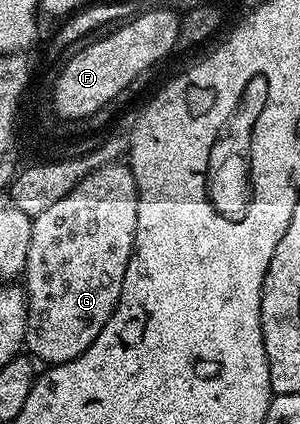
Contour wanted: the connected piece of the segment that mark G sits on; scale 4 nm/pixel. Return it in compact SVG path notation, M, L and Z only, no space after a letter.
M108 163L86 173L53 207L33 218L33 240L29 243L29 259L25 274L27 294L27 340L25 349L32 358L48 366L77 359L101 335L109 315L119 302L121 283L125 283L125 267L129 267L137 231L137 187L130 164Z

